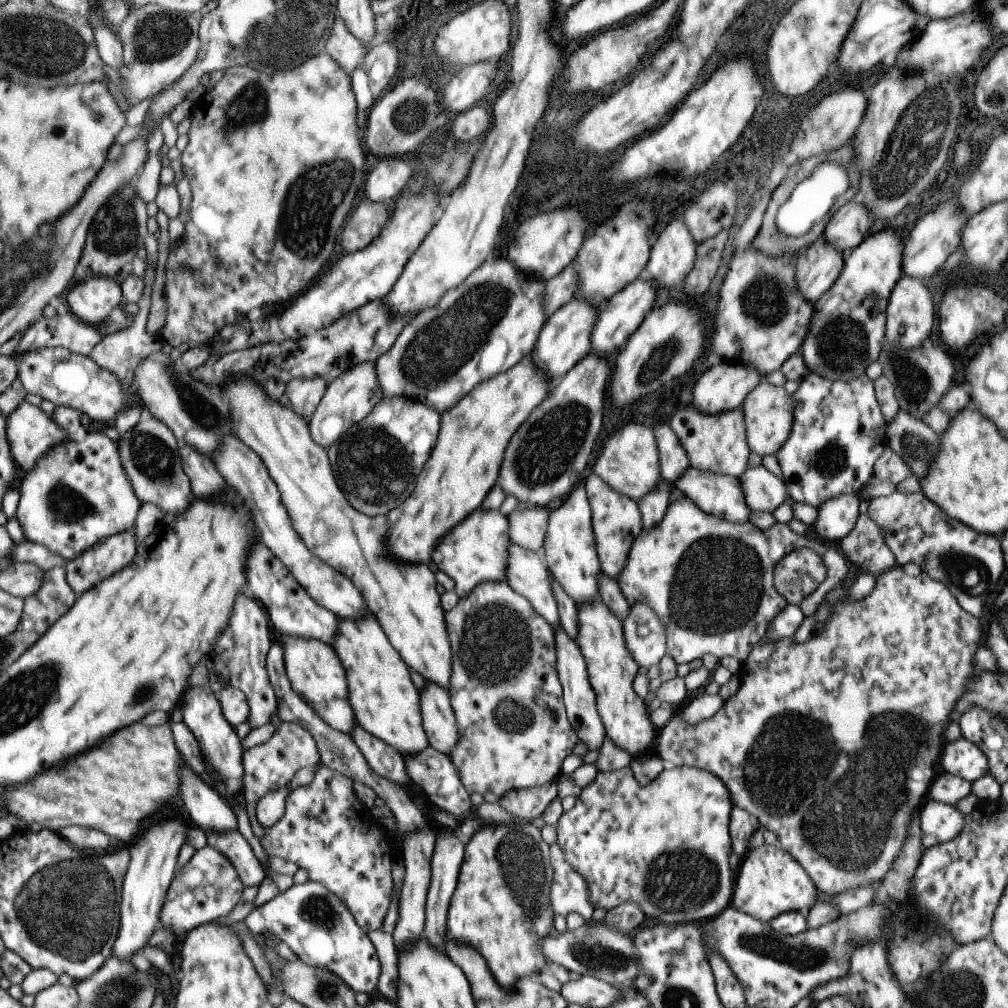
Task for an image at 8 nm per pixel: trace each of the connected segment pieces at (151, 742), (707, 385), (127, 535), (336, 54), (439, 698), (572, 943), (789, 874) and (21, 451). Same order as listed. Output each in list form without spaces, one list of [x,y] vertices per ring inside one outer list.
[[[135,722],[131,726],[125,726],[117,730],[115,734],[101,740],[91,750],[85,750],[67,762],[59,762],[59,766],[51,766],[49,770],[39,772],[29,782],[23,782],[21,786],[7,786],[5,790],[5,808],[9,814],[13,814],[17,820],[28,828],[49,829],[56,833],[60,828],[69,825],[91,826],[112,838],[116,845],[127,844],[131,840],[131,834],[140,834],[139,828],[143,820],[151,818],[155,812],[159,812],[159,804],[171,802],[177,796],[178,778],[177,764],[181,756],[175,748],[170,722],[153,728],[145,728],[141,722]]]
[[[722,361],[699,376],[691,392],[691,404],[700,412],[717,414],[739,409],[761,376],[755,367],[745,363]]]
[[[134,528],[107,535],[90,549],[63,564],[65,578],[76,598],[116,573],[135,556]]]
[[[334,15],[333,20],[329,36],[324,42],[324,52],[349,76],[350,72],[364,57],[366,50],[347,30],[341,17]]]
[[[424,680],[424,687],[418,691],[422,727],[428,745],[448,756],[457,742],[456,725],[450,707],[448,692],[442,686]]]
[[[585,921],[576,929],[566,929],[558,933],[551,929],[540,942],[540,950],[547,961],[563,966],[568,972],[577,972],[599,978],[610,985],[631,982],[639,970],[633,948],[632,934],[623,934],[597,921]]]
[[[763,843],[756,848],[749,848],[737,866],[733,881],[729,906],[762,923],[769,922],[782,912],[809,909],[817,902],[815,885],[799,863],[781,847],[775,848]]]
[[[24,398],[7,416],[5,421],[6,441],[10,448],[10,456],[19,473],[27,472],[43,453],[51,446],[66,441],[64,432],[56,426],[49,415],[45,415],[38,406],[32,405]]]

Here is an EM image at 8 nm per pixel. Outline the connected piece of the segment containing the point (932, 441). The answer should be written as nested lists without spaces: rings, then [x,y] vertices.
[[[899,408],[887,423],[886,433],[888,447],[905,461],[911,474],[922,477],[938,450],[939,435]]]

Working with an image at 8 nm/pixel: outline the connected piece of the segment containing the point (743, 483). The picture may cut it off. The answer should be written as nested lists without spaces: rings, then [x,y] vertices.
[[[762,465],[747,467],[737,478],[743,493],[743,502],[750,511],[772,513],[785,500],[784,481]]]

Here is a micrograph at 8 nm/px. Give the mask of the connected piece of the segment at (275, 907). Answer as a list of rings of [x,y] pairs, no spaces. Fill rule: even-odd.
[[[309,879],[302,884],[292,884],[287,890],[278,893],[261,906],[252,909],[243,919],[252,935],[263,934],[267,931],[286,944],[297,959],[307,966],[327,969],[338,976],[353,992],[369,994],[376,987],[380,964],[373,945],[367,935],[357,926],[349,909],[340,898],[326,890],[325,885]]]

